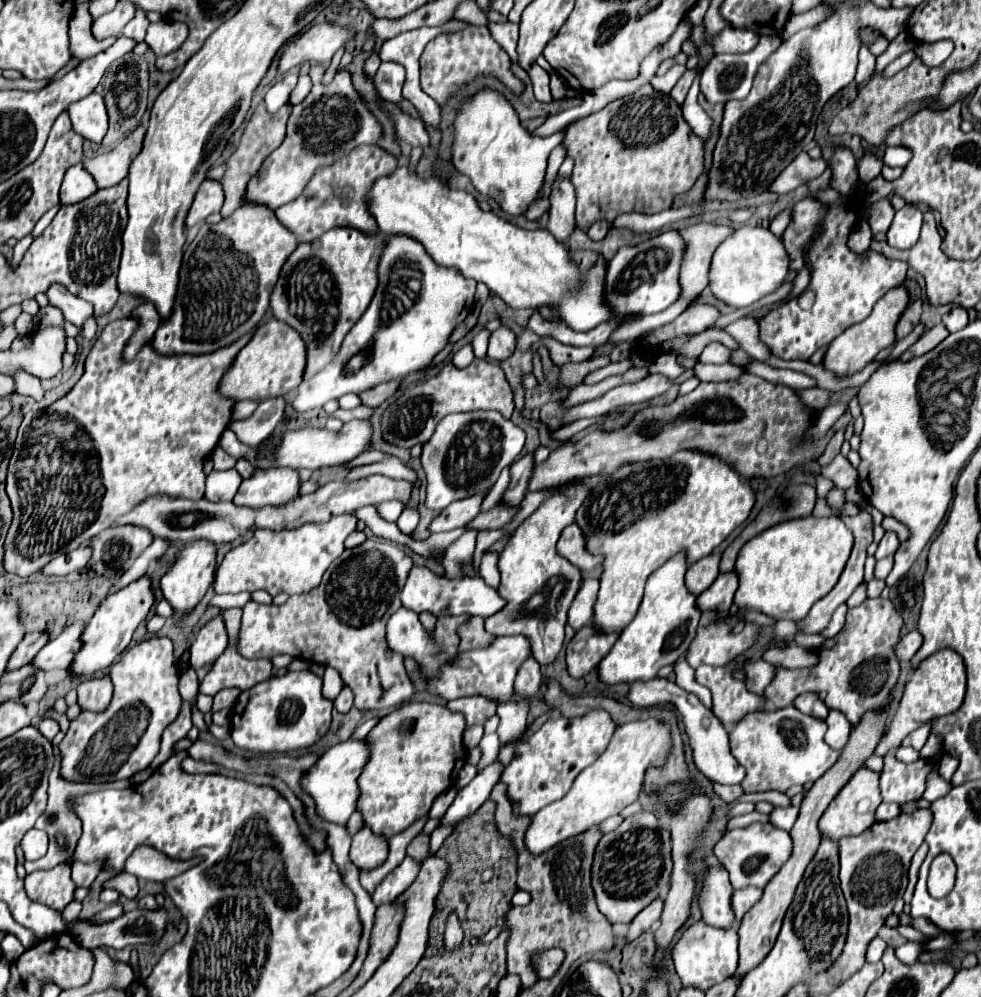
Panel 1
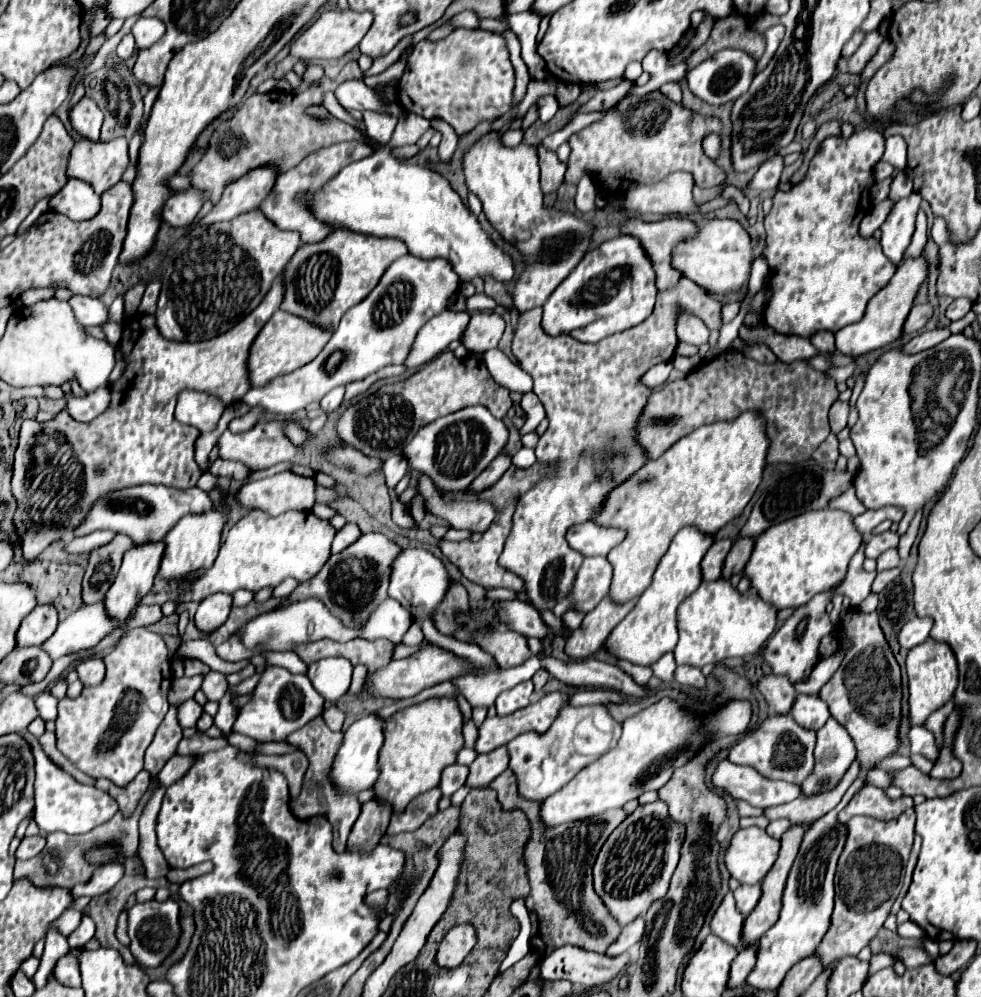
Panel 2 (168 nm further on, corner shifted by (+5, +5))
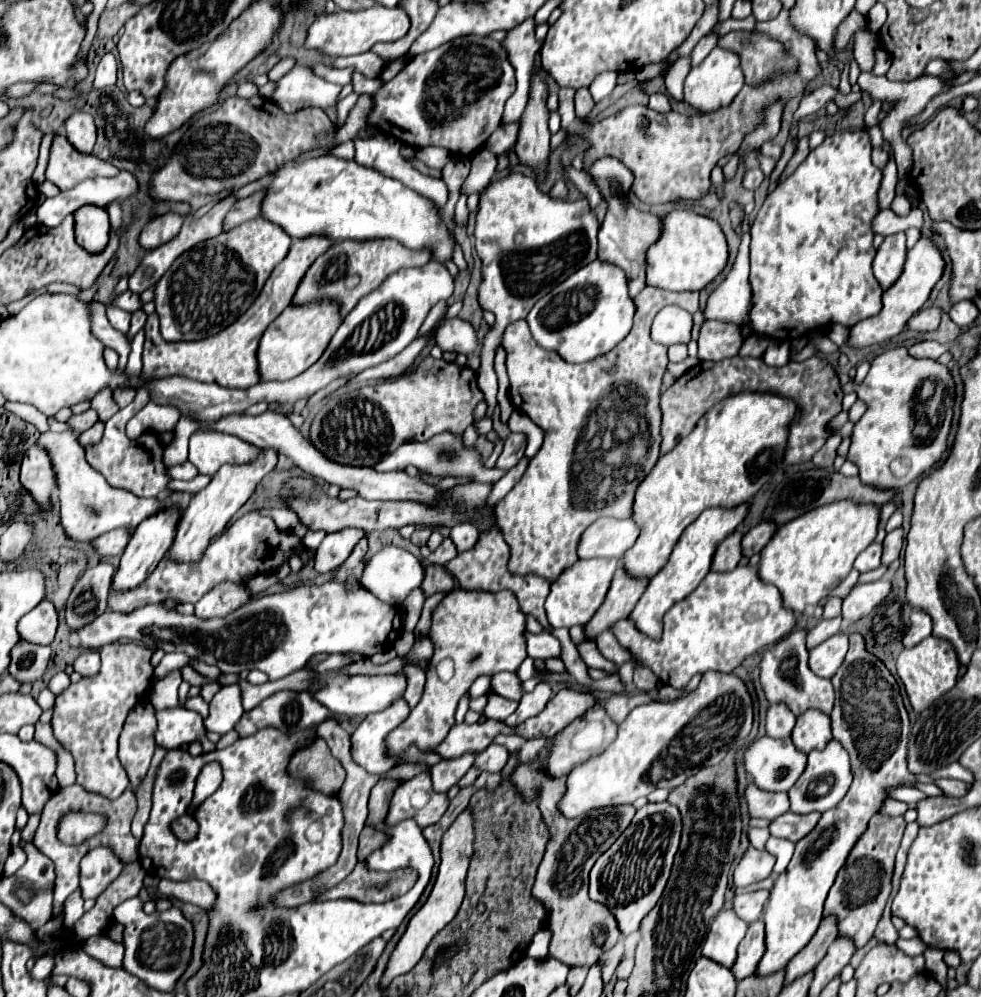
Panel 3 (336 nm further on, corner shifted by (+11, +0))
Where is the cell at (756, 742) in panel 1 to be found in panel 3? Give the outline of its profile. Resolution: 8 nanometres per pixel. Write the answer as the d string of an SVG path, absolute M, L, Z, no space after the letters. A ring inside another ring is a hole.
M758 737L744 749L744 769L754 779L754 783L764 791L788 791L802 771L806 769L806 753L794 749L790 739L774 739L774 737Z

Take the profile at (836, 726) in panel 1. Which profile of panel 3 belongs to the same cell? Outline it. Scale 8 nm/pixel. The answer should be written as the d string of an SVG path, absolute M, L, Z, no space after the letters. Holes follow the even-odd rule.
M830 741L830 745L826 745L826 749L814 749L808 753L808 765L806 771L800 775L800 779L796 781L796 785L788 791L790 797L790 811L794 813L810 813L810 811L828 811L834 805L838 805L838 801L846 795L848 787L852 783L852 773L850 773L850 759L846 749L842 749L842 745L838 745L838 741Z

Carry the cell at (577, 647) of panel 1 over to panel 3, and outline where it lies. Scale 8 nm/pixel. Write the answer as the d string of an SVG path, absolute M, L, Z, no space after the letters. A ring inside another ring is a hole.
M618 567L612 585L608 589L608 595L596 615L584 625L584 633L588 641L594 641L598 633L610 629L616 621L626 619L638 599L642 597L648 581L646 579L634 579L624 573L622 567Z

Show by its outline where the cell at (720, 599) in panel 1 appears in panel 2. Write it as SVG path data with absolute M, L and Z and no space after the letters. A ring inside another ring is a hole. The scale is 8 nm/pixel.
M738 538L728 554L728 560L724 564L724 578L732 578L734 574L740 574L750 560L754 548L754 538Z

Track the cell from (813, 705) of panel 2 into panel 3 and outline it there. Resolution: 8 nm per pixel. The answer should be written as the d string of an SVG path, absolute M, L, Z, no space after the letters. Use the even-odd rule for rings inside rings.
M810 709L796 717L796 727L792 731L794 745L810 753L812 749L822 749L832 739L830 733L830 717L826 713L818 713L818 709Z

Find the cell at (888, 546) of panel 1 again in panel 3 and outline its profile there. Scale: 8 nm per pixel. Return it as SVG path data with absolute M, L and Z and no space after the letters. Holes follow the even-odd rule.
M870 543L868 549L864 549L856 561L854 561L854 567L864 573L864 571L872 571L876 567L880 567L880 557L882 557L882 545L880 543Z

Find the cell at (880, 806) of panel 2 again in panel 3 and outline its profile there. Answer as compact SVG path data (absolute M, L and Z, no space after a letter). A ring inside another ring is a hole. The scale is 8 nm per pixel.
M888 797L888 799L882 803L882 809L880 809L878 813L880 813L880 815L888 815L888 817L898 817L898 815L904 815L906 809L908 809L906 803L894 801L894 799Z

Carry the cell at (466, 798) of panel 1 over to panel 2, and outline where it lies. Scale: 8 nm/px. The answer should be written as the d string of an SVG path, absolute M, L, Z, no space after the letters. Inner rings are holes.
M500 746L488 754L478 754L476 760L470 764L470 776L466 784L470 788L488 788L488 784L508 768L508 750Z

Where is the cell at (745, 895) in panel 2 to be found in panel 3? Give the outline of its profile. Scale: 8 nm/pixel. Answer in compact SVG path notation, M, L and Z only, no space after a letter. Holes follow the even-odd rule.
M758 889L758 891L736 895L734 897L734 913L746 923L752 923L752 921L760 919L764 903L768 901L768 895L770 893L766 889Z

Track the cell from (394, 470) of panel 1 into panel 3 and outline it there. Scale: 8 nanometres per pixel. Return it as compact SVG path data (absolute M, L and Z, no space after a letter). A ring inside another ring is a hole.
M470 523L454 525L452 531L450 531L450 539L456 543L458 551L468 551L478 541L478 529L474 525L470 525Z

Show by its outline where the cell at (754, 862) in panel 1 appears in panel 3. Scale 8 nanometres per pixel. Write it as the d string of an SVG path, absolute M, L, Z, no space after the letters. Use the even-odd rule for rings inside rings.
M748 847L746 853L742 855L740 863L736 865L734 885L748 887L752 883L758 883L772 873L772 867L774 867L774 857L770 857L770 853Z

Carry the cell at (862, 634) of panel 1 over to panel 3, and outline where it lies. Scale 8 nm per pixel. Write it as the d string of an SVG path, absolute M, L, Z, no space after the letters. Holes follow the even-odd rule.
M860 633L850 635L850 651L832 677L832 685L836 691L836 703L830 713L832 737L848 751L854 781L846 797L834 809L822 813L818 825L796 843L796 851L786 867L786 873L776 879L764 911L766 951L756 973L774 973L774 969L784 969L786 963L810 943L822 921L824 901L836 873L844 865L858 837L864 833L870 817L878 813L882 801L886 799L886 787L900 783L914 785L916 781L906 767L910 725L898 683L886 665L866 651Z

